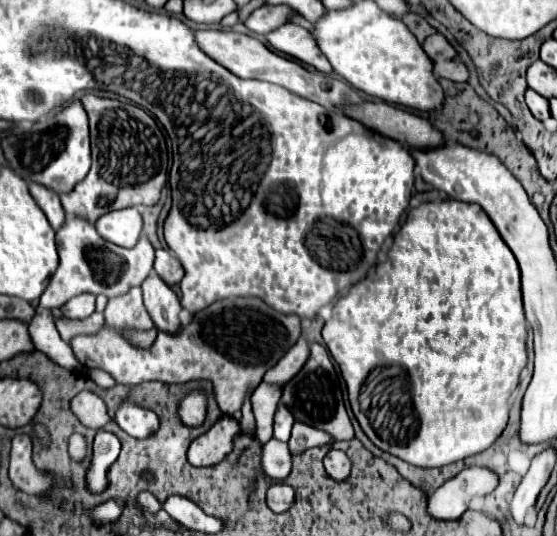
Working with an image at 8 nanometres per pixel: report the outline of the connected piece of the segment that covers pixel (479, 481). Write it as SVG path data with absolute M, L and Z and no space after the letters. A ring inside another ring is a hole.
M467 467L429 497L427 511L435 519L459 519L475 497L489 495L497 485L499 477L495 471L485 467Z

